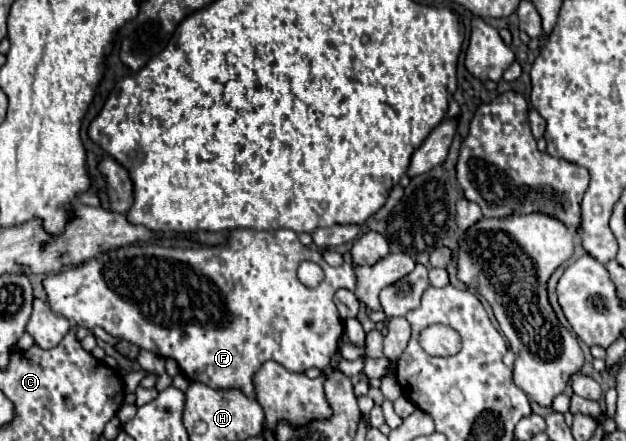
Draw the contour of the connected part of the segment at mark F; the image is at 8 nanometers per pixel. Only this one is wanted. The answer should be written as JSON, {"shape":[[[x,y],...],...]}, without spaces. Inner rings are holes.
{"shape":[[[232,230],[226,244],[218,244],[218,246],[208,246],[208,248],[164,248],[164,246],[150,246],[150,252],[146,252],[146,258],[124,258],[124,256],[114,256],[114,258],[92,258],[88,260],[82,268],[58,274],[58,276],[48,276],[44,280],[44,288],[48,292],[48,302],[52,306],[52,310],[56,314],[62,314],[68,320],[74,320],[76,326],[84,326],[84,328],[94,328],[94,326],[102,326],[108,334],[112,336],[120,336],[126,338],[134,344],[138,344],[144,350],[150,350],[162,358],[172,358],[178,362],[180,372],[190,380],[190,382],[204,382],[212,388],[236,388],[240,392],[244,392],[248,398],[256,394],[254,390],[254,374],[260,370],[260,366],[268,360],[274,360],[278,364],[282,364],[286,370],[290,372],[306,372],[308,368],[320,368],[324,370],[332,356],[338,350],[338,340],[344,332],[344,322],[336,310],[334,304],[334,294],[340,288],[348,288],[350,292],[354,292],[356,288],[356,274],[354,268],[350,264],[342,264],[338,268],[332,268],[330,264],[326,264],[326,260],[322,258],[320,250],[310,250],[304,248],[296,236],[294,230],[274,230],[274,232],[260,232],[260,230]],[[304,260],[312,260],[316,262],[322,270],[324,270],[324,280],[316,286],[316,288],[308,288],[304,286],[298,276],[296,276],[296,268],[300,262]]]}

